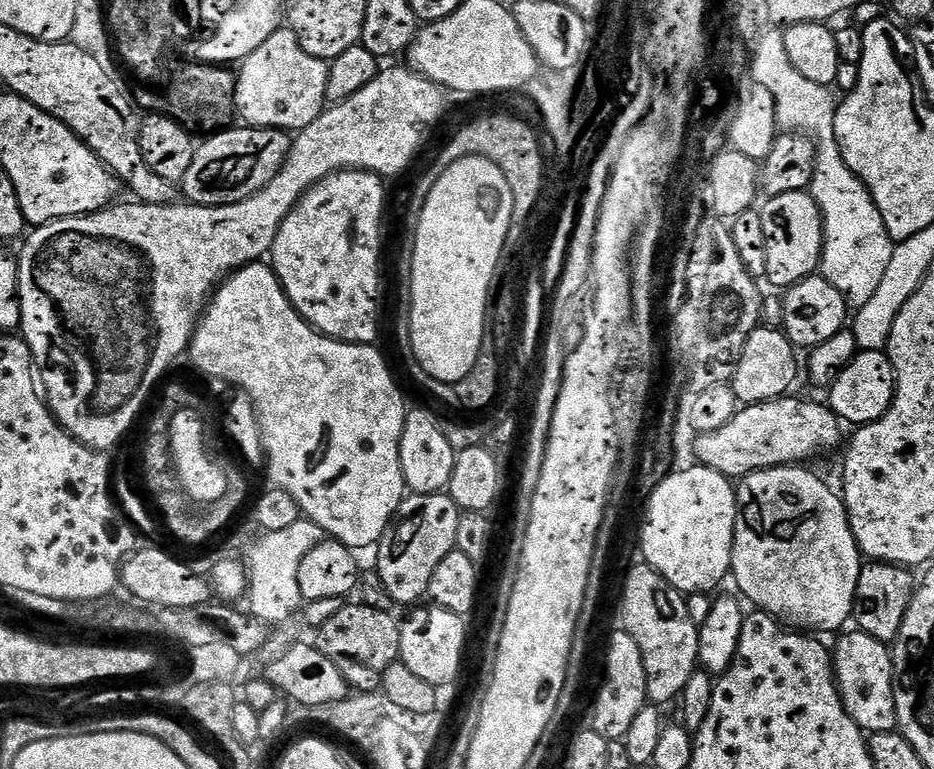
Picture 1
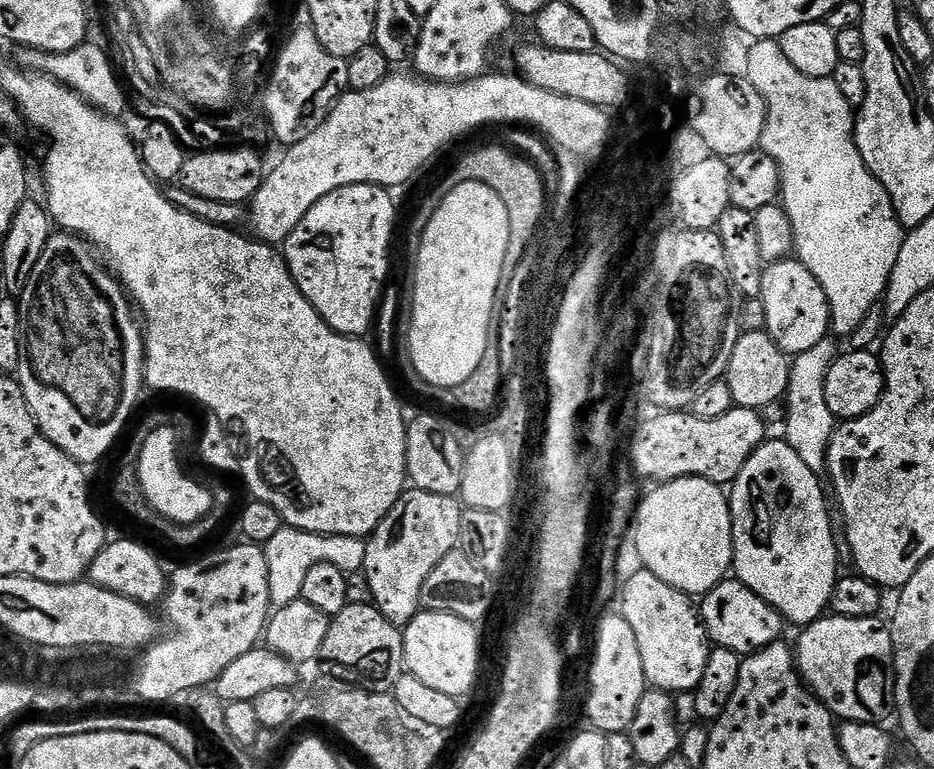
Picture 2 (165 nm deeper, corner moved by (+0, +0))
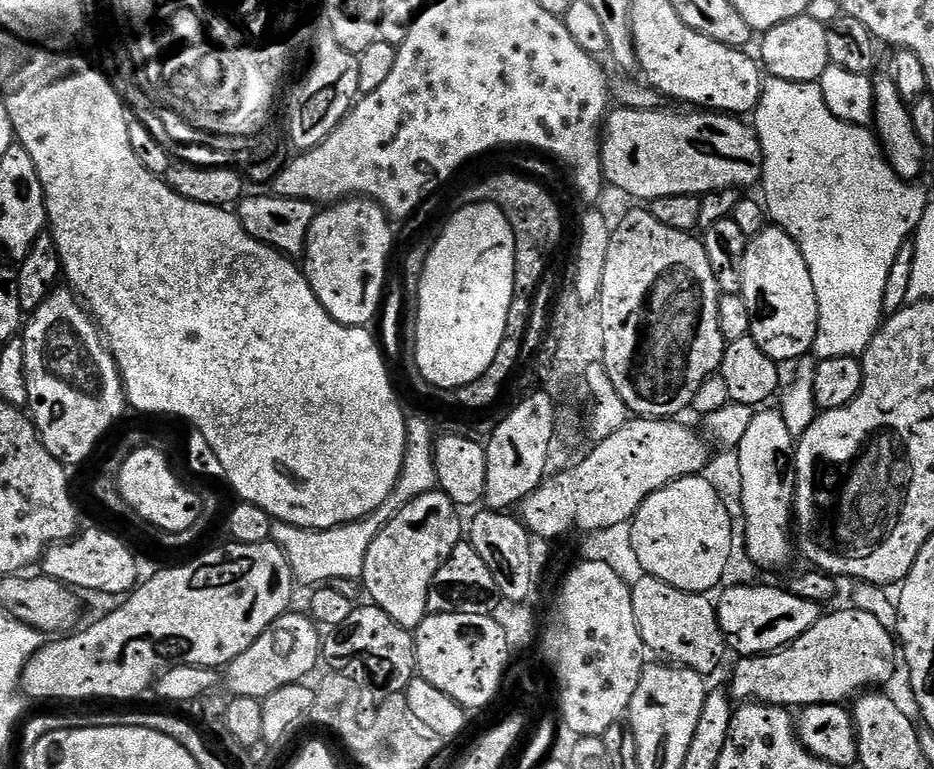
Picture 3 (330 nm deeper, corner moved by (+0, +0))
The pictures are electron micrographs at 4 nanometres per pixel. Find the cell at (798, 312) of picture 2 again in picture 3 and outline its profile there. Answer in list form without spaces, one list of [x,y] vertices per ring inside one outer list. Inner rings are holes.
[[[765,226],[757,236],[751,237],[746,250],[746,262],[742,266],[742,290],[750,314],[750,332],[754,342],[766,350],[770,359],[777,362],[796,362],[812,352],[812,343],[818,334],[818,294],[814,294],[814,282],[810,278],[810,266],[802,258],[802,250],[780,228]]]

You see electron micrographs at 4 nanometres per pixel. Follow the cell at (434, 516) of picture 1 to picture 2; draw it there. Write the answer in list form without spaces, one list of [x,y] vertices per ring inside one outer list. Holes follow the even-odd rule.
[[[412,488],[386,514],[386,518],[376,527],[376,531],[367,537],[366,558],[362,569],[364,576],[370,582],[372,603],[377,610],[392,624],[403,626],[408,624],[422,609],[422,586],[426,586],[426,578],[430,578],[430,570],[446,558],[446,554],[457,551],[462,530],[462,504],[456,496],[446,494],[430,494],[421,488]]]

